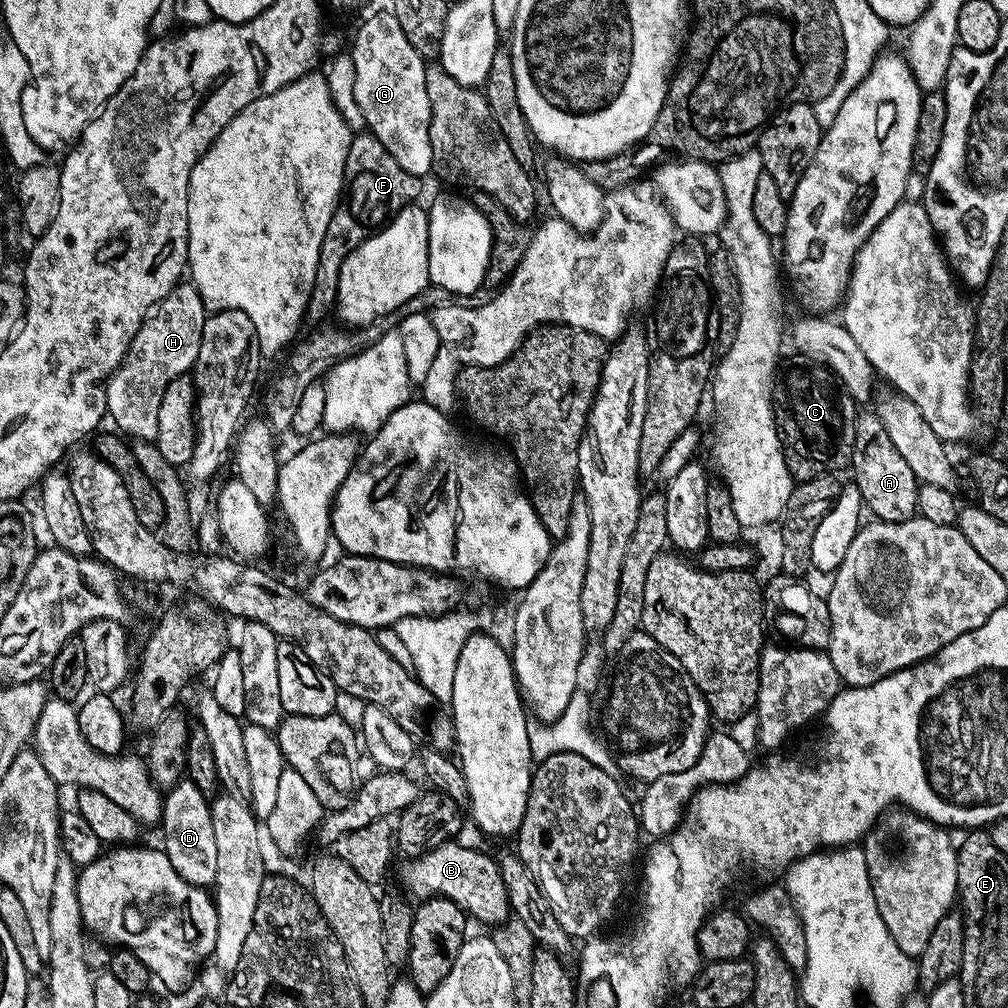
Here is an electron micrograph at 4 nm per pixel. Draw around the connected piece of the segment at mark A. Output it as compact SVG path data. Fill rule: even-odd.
M861 411L856 417L856 447L852 450L851 471L856 471L855 488L860 491L863 507L873 512L877 521L893 524L911 520L918 512L920 489L914 470L906 466L902 454L894 450L886 426L876 417L875 411Z

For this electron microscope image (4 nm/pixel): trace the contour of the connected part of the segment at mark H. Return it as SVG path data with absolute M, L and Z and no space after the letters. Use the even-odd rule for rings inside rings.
M191 282L177 284L170 290L170 294L166 294L166 298L145 316L138 334L134 334L130 342L124 361L120 363L116 373L108 379L108 416L117 424L115 427L125 437L132 440L155 441L158 434L158 406L162 406L162 394L166 394L166 386L170 386L174 378L193 371L198 358L198 346L202 342L202 326L205 319L204 303L195 284Z

